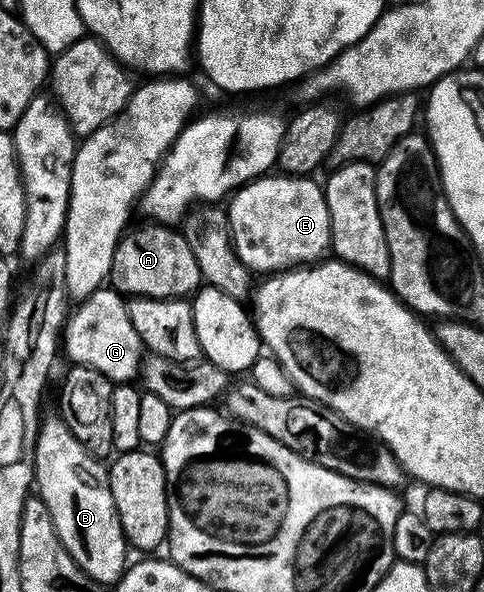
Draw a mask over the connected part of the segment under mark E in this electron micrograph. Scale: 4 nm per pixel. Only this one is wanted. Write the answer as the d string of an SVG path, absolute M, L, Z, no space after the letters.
M269 173L252 180L231 196L233 211L227 212L228 221L239 242L240 239L244 242L242 255L245 260L257 259L272 267L276 259L288 259L292 255L293 264L315 265L329 254L332 246L330 209L323 186L319 182L316 184L314 179Z

